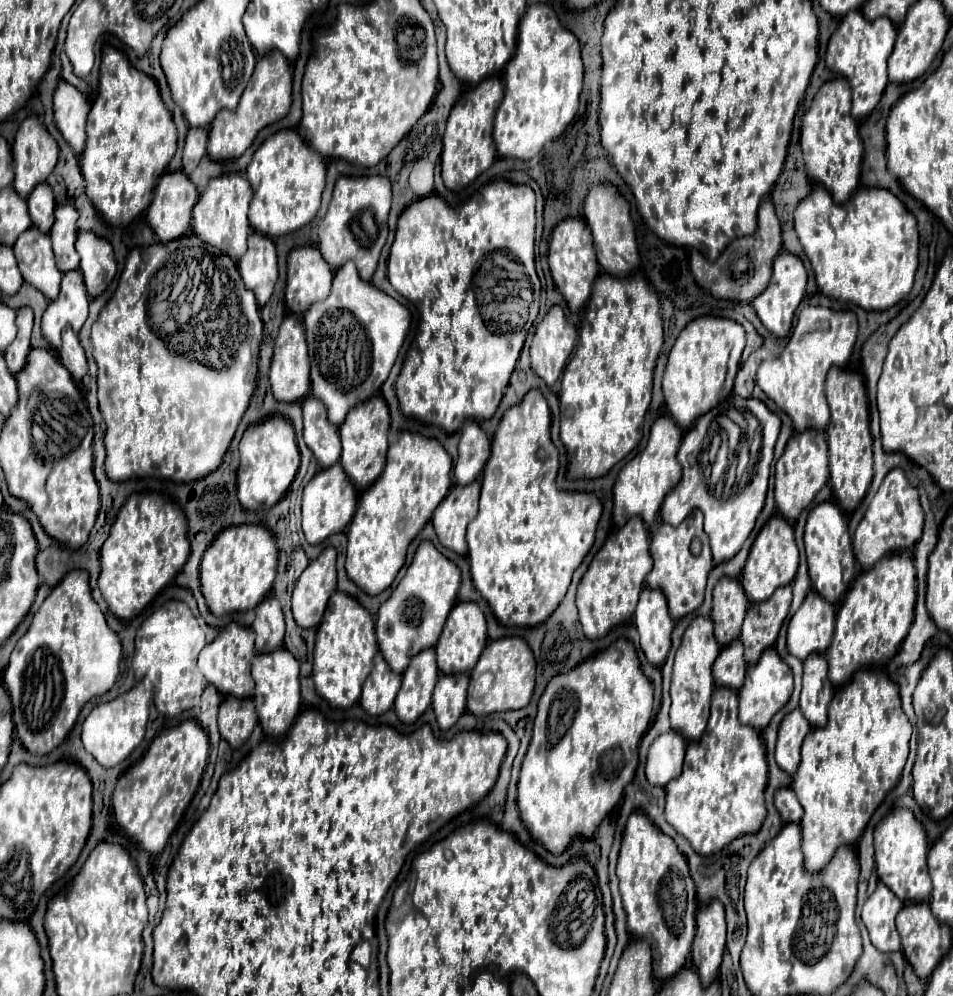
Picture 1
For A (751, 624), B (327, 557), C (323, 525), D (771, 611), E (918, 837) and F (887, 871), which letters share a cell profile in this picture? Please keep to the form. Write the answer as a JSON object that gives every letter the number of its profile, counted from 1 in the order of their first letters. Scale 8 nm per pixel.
{"A":1,"B":2,"C":3,"D":1,"E":4,"F":4}

